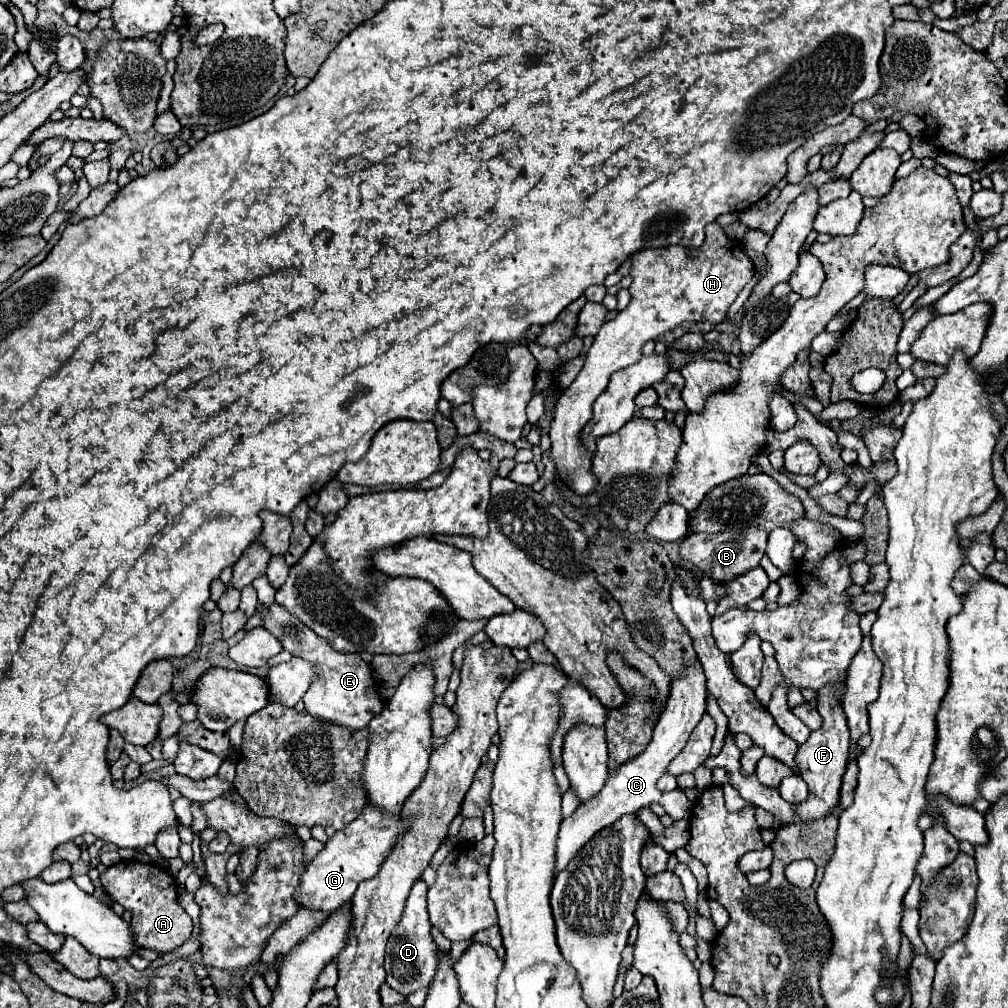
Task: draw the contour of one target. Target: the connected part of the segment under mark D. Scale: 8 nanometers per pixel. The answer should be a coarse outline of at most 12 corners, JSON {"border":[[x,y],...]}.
{"border":[[419,879],[387,941],[387,985],[429,987],[437,945]]}

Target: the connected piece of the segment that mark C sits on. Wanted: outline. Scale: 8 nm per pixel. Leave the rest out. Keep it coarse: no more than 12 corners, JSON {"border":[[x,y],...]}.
{"border":[[687,667],[647,749],[563,819],[557,871],[603,827],[661,803],[659,777],[705,713]]}

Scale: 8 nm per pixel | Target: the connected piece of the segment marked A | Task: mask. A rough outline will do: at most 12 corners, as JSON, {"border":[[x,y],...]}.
{"border":[[123,859],[101,885],[133,915],[139,947],[169,953],[191,937],[165,867]]}

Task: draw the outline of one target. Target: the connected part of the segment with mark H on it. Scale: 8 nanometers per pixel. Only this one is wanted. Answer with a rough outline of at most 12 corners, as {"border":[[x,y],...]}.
{"border":[[717,223],[699,249],[633,255],[607,321],[551,421],[551,457],[595,491],[579,433],[647,341],[721,323],[755,269]]}

